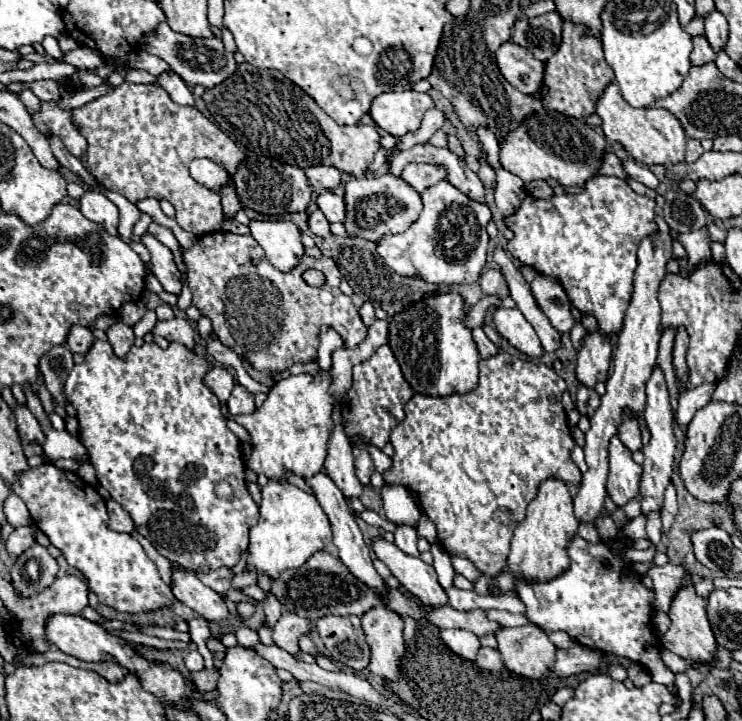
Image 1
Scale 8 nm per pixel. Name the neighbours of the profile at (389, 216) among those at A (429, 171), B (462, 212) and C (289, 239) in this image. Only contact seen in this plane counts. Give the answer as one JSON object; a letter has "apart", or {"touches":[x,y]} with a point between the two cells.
{"A":{"touches":[410,185]},"B":{"touches":[410,225]},"C":"apart"}

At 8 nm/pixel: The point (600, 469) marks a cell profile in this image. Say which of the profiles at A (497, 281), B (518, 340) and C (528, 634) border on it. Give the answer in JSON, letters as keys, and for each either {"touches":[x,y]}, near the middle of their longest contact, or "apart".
{"A":"apart","B":"apart","C":"apart"}

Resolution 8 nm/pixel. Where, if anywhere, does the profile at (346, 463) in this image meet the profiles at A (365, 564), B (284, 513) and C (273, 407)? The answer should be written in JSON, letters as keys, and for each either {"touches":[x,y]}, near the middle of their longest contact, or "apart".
{"A":{"touches":[335,484]},"B":"apart","C":{"touches":[329,434]}}

